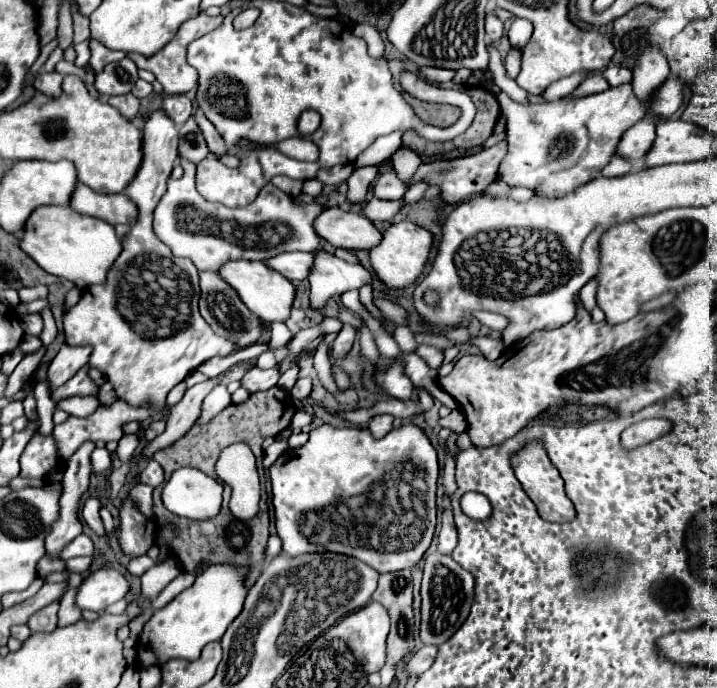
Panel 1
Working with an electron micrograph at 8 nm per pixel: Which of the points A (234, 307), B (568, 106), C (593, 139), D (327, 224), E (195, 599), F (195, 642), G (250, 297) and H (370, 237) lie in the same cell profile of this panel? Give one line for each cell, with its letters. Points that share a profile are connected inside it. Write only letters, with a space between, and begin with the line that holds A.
A
B C
D H
E F
G

